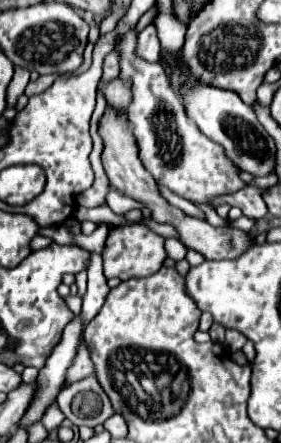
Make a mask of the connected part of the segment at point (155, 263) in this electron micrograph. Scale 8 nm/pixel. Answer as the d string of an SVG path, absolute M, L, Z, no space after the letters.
M131 224L123 228L115 228L105 244L103 252L103 268L105 268L105 278L119 278L119 280L129 280L129 278L145 278L155 274L163 260L167 258L167 252L163 248L163 238L155 234L153 230L141 226L141 224Z

